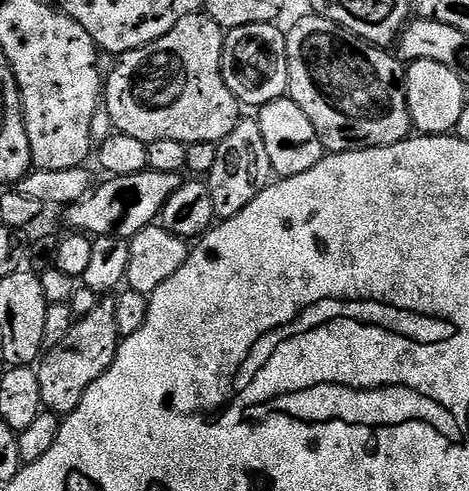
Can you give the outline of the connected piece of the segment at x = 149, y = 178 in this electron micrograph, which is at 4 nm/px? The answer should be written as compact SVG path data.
M146 169L135 174L112 176L104 181L103 185L98 188L96 186L84 199L64 208L63 215L65 215L65 221L70 226L70 230L81 233L87 232L93 237L116 235L117 238L133 238L142 229L150 227L156 222L167 200L179 190L185 179L182 174L159 173Z

